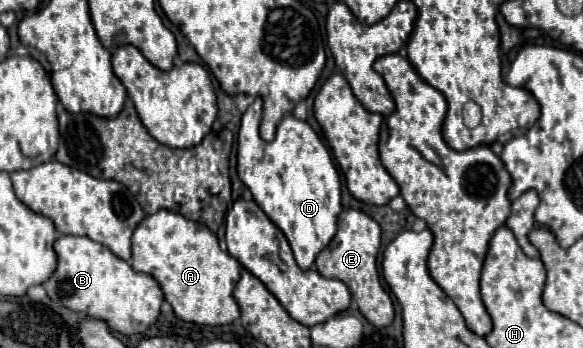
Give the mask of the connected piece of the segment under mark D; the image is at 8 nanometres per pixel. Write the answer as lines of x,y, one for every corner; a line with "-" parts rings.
256,97
242,114
238,132
238,176
250,188
266,216
286,234
298,266
308,270
316,254
326,248
336,234
336,220
342,210
340,176
316,130
292,114
278,124
276,138
264,142
258,134
262,108
262,99

